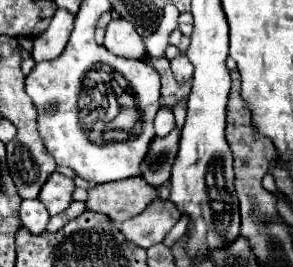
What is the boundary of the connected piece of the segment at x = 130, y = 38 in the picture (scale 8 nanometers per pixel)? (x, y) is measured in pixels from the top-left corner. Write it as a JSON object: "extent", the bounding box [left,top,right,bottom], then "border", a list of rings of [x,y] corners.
{"extent":[105,20,147,58],"border":[[[111,20],[105,32],[105,46],[115,56],[123,58],[143,58],[147,54],[143,38],[137,34],[133,24],[127,20]]]}

